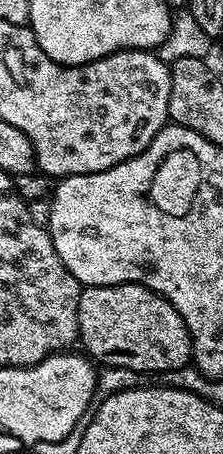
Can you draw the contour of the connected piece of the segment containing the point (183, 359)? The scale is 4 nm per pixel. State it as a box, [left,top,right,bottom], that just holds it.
[78,285,192,375]

